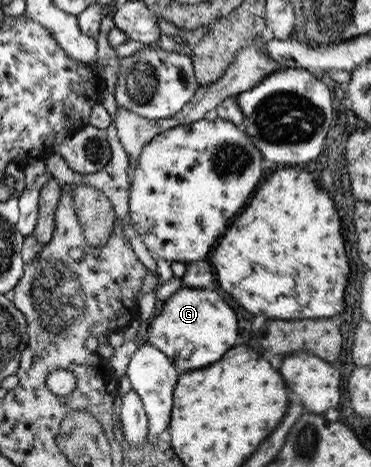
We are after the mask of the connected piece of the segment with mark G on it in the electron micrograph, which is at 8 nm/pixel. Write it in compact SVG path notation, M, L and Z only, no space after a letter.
M178 288L157 306L155 318L149 324L146 344L161 351L178 375L218 361L236 341L236 315L210 288Z

